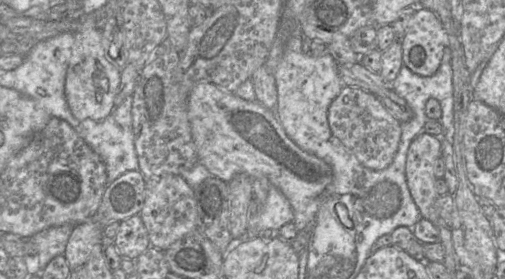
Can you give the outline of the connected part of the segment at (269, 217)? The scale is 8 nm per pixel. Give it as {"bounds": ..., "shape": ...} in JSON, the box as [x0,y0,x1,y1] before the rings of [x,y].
{"bounds":[257,186,294,237],"shape":[[[270,186],[266,202],[257,216],[258,237],[264,229],[279,230],[283,225],[293,222],[294,213],[288,199],[275,186]]]}

